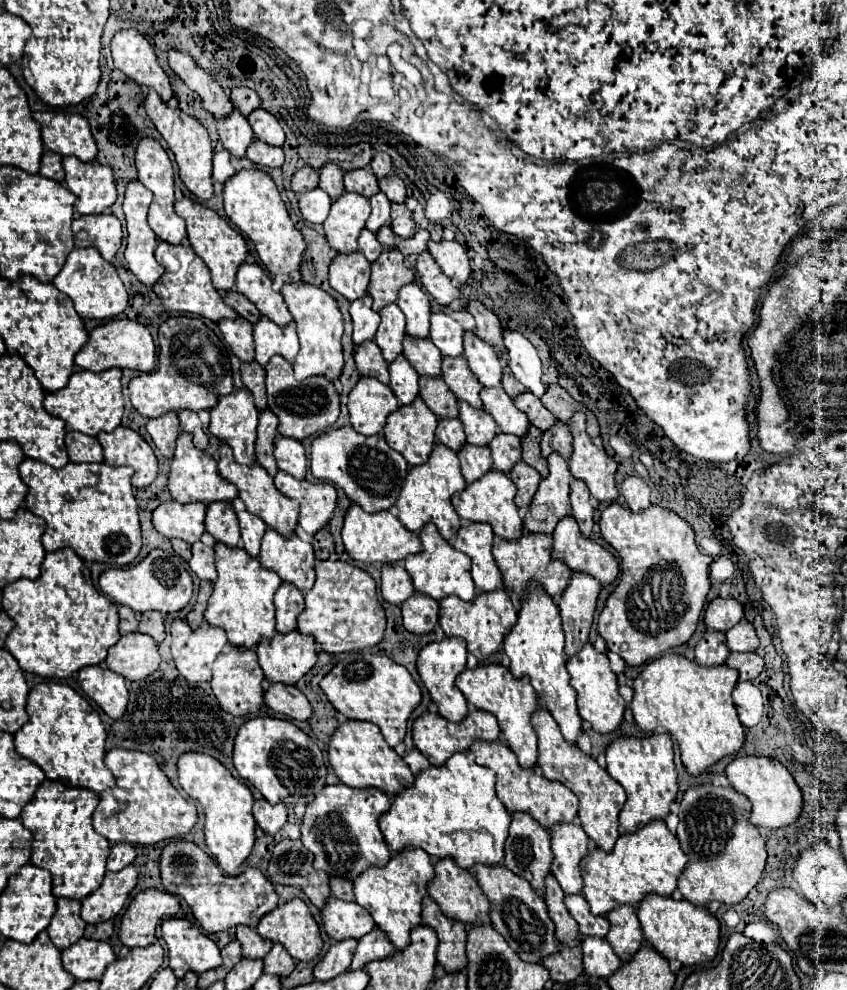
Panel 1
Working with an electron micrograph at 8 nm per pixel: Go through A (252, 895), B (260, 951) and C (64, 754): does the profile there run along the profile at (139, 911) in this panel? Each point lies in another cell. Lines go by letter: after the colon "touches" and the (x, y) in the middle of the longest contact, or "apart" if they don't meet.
A: touches (173, 895)
B: apart
C: apart

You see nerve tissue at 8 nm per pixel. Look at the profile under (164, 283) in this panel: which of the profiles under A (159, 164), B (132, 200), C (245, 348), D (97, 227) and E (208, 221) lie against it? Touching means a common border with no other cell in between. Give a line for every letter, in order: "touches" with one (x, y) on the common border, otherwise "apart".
A: touches (170, 241)
B: touches (157, 263)
C: touches (228, 318)
D: apart
E: touches (205, 265)

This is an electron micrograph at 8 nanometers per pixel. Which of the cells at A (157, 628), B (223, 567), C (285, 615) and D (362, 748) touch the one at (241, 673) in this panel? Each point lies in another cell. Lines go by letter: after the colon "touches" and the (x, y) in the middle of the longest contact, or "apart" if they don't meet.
A: apart
B: touches (241, 645)
C: apart
D: apart

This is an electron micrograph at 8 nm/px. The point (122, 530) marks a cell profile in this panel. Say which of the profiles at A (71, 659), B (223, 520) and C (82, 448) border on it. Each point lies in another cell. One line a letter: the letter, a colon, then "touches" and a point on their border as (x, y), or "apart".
A: touches (72, 550)
B: apart
C: touches (85, 462)

